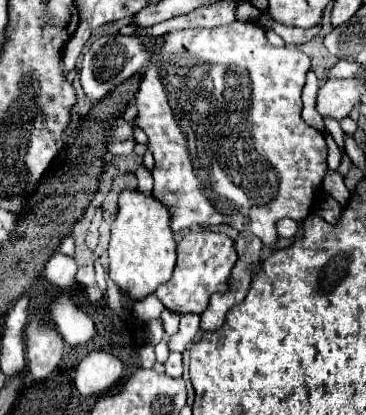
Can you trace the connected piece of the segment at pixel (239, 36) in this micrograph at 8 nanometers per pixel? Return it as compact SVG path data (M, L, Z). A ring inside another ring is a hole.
M232 22L228 26L220 26L220 28L192 28L192 30L178 30L178 32L170 32L166 38L164 48L160 50L158 56L152 56L146 68L146 74L140 82L140 92L136 94L136 108L138 108L138 118L134 122L118 122L118 126L114 126L112 130L112 138L114 140L128 140L134 134L134 124L140 126L150 140L150 150L154 154L156 166L152 170L152 178L154 178L154 198L160 200L168 212L172 214L172 232L180 232L184 228L190 226L210 226L210 224L230 224L232 228L240 230L240 232L250 232L254 236L260 238L262 246L270 248L276 240L276 222L282 218L296 218L296 220L304 220L316 202L316 192L322 192L322 180L324 180L324 172L328 170L326 166L326 156L328 156L328 146L324 136L308 126L300 112L302 112L302 100L300 100L300 92L304 88L306 82L306 72L310 70L310 58L300 52L296 46L272 46L266 38L266 32L262 26L258 26L256 22Z

